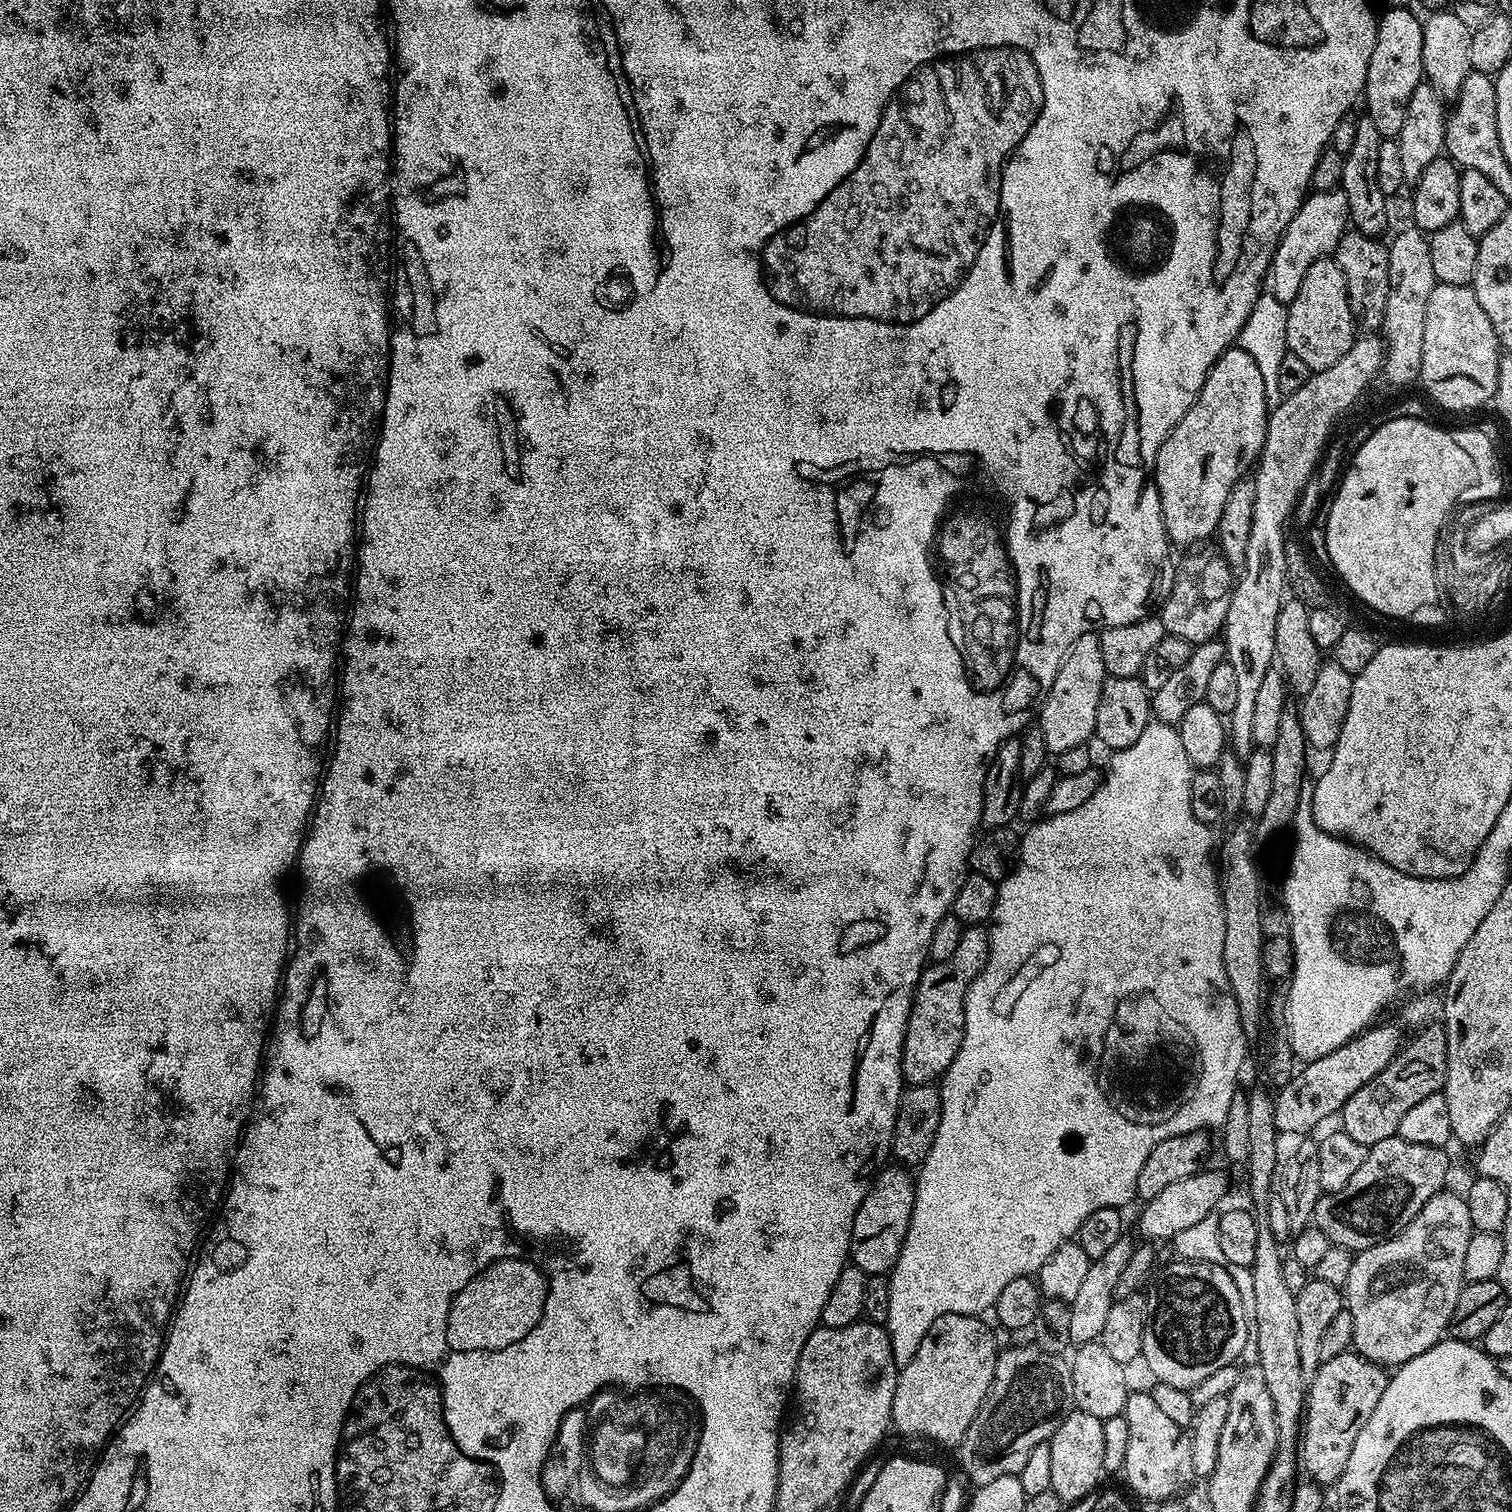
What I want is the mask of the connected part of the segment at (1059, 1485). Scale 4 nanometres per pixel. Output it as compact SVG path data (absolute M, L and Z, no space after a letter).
M1073 1410L1065 1416L1062 1426L1048 1441L1050 1446L1050 1459L1052 1468L1050 1470L1050 1491L1056 1495L1061 1502L1068 1500L1080 1500L1088 1496L1096 1488L1100 1476L1105 1475L1102 1466L1102 1426L1104 1421L1094 1418L1094 1414Z

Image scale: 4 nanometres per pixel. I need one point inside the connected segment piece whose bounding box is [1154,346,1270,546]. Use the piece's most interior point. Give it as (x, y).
(1217, 442)

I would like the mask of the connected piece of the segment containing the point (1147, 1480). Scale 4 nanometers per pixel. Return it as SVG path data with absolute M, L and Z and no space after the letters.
M1129 1391L1123 1416L1130 1426L1130 1443L1126 1446L1126 1462L1122 1476L1140 1496L1151 1502L1170 1500L1194 1480L1194 1462L1190 1456L1190 1439L1154 1402L1151 1391Z

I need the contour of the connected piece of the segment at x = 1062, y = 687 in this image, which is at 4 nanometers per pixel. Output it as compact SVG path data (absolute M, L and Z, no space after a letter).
M1096 632L1082 634L1064 655L1054 678L1054 686L1050 686L1044 703L1038 709L1038 727L1042 738L1046 738L1049 753L1070 750L1079 744L1087 745L1088 739L1093 739L1098 718L1098 698L1102 698L1102 686L1107 676L1099 635Z

